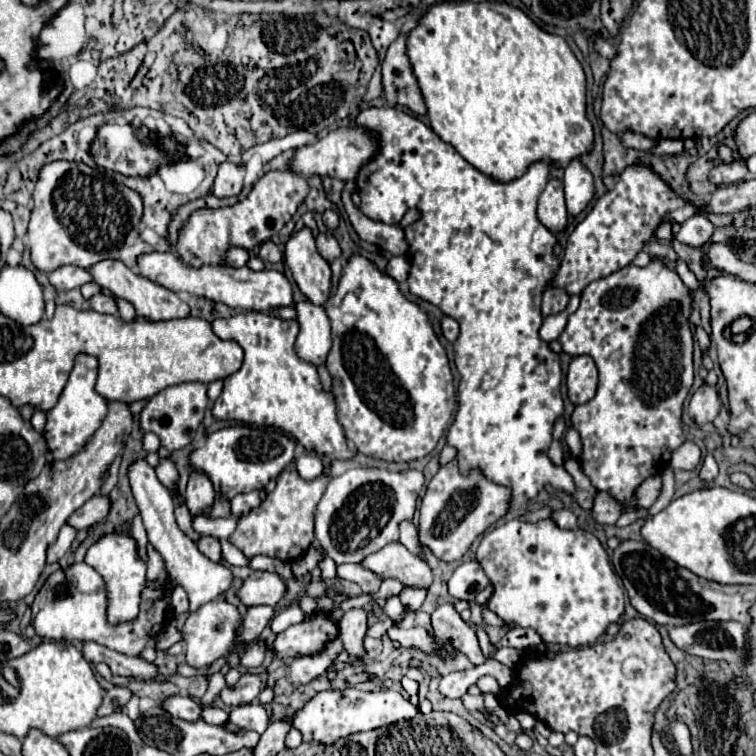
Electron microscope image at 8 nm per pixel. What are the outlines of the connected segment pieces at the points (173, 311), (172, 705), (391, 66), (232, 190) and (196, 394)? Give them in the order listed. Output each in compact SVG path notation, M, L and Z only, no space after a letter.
M107 259L107 261L101 261L97 265L93 265L89 269L89 273L93 275L95 283L109 289L113 295L133 303L137 315L145 317L145 319L153 319L153 321L167 321L167 319L173 319L173 317L187 317L189 315L189 307L185 301L181 301L177 297L177 293L173 291L167 291L165 287L157 285L157 283L151 283L147 277L141 277L139 273L135 273L133 269L125 267L123 263L119 261L113 261L113 259Z
M185 695L169 697L163 707L169 715L173 715L177 719L183 719L183 721L189 721L189 723L201 721L201 705L197 701L193 701L191 697L185 697Z
M407 31L389 45L383 59L383 95L391 105L399 103L417 115L427 115L423 93L411 71L411 59L407 59Z
M229 161L223 163L213 183L213 195L219 199L237 197L243 189L243 175L245 175L245 169L241 165L235 165Z
M205 383L173 385L173 387L163 389L161 393L157 393L153 399L149 399L149 403L143 407L143 411L139 415L139 425L143 431L153 431L161 439L161 445L165 445L169 451L175 451L175 449L181 449L191 443L191 439L205 415L207 405L209 405L209 399L207 399Z

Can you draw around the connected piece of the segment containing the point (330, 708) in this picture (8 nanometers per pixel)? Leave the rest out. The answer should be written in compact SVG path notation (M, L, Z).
M327 689L317 693L293 719L293 727L297 727L303 733L303 741L323 741L323 743L335 743L341 737L347 737L351 733L359 731L371 731L377 727L387 727L391 723L397 723L401 719L413 719L417 715L417 707L405 699L401 693L385 689L379 693L363 693L357 689Z

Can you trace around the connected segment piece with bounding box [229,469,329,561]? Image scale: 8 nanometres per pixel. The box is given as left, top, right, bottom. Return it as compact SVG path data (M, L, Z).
M285 469L277 477L277 487L271 491L265 501L241 515L239 525L235 533L229 537L229 541L243 551L247 559L255 555L267 555L267 557L277 557L281 561L293 561L301 557L313 543L313 517L315 517L315 507L327 487L329 475L319 475L317 479L303 479L295 469Z

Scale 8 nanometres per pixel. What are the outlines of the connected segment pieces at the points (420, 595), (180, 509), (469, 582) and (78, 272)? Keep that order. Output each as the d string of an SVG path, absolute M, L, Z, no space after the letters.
M406 587L399 594L399 598L406 611L417 611L427 596L427 589Z
M177 505L177 509L175 509L175 517L177 517L177 525L179 525L179 529L185 533L185 535L189 535L191 539L199 539L199 533L195 533L193 531L193 527L191 527L191 513L189 513L189 509L185 507L185 505Z
M467 561L467 563L461 563L455 569L453 577L449 579L449 593L455 599L471 601L487 585L489 585L489 579L483 573L481 565L477 561Z
M63 265L55 271L51 271L47 277L49 277L49 283L57 291L69 291L69 289L81 287L83 283L93 283L91 275L85 269L79 269L79 267L73 267L73 265Z

